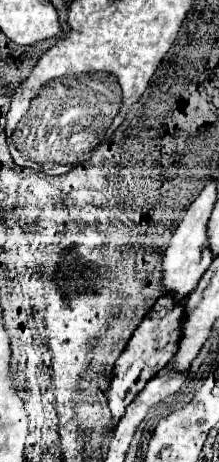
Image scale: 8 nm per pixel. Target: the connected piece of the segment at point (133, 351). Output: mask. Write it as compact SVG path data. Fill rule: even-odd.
M162 294L142 324L136 328L134 336L130 338L126 350L116 360L112 384L108 388L108 406L112 410L114 422L124 414L124 408L134 400L134 396L142 390L142 386L152 378L158 370L162 370L178 352L178 342L182 338L182 316L184 316L184 302L176 300L172 294Z

